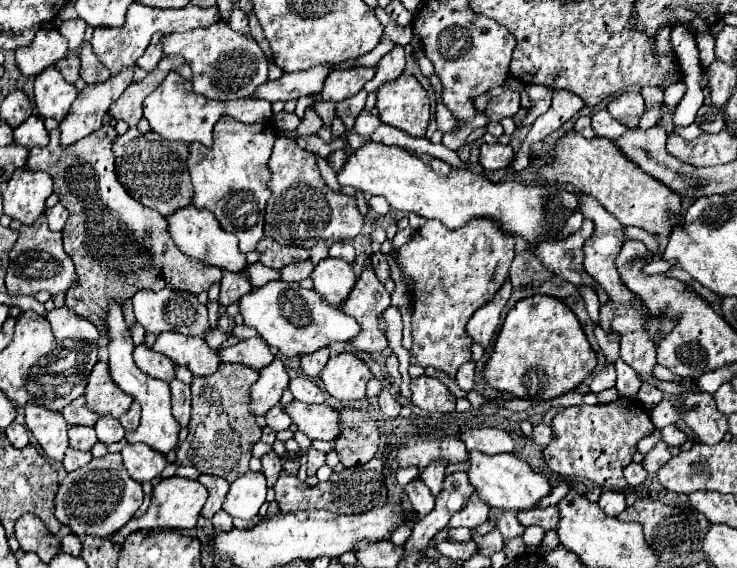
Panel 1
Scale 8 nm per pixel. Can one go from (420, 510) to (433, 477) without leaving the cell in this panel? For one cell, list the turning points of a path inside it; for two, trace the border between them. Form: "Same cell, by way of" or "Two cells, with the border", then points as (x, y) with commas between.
Two cells, with the border (420, 477), (424, 481), (424, 484), (428, 486), (428, 488), (432, 491), (432, 494), (435, 497)

